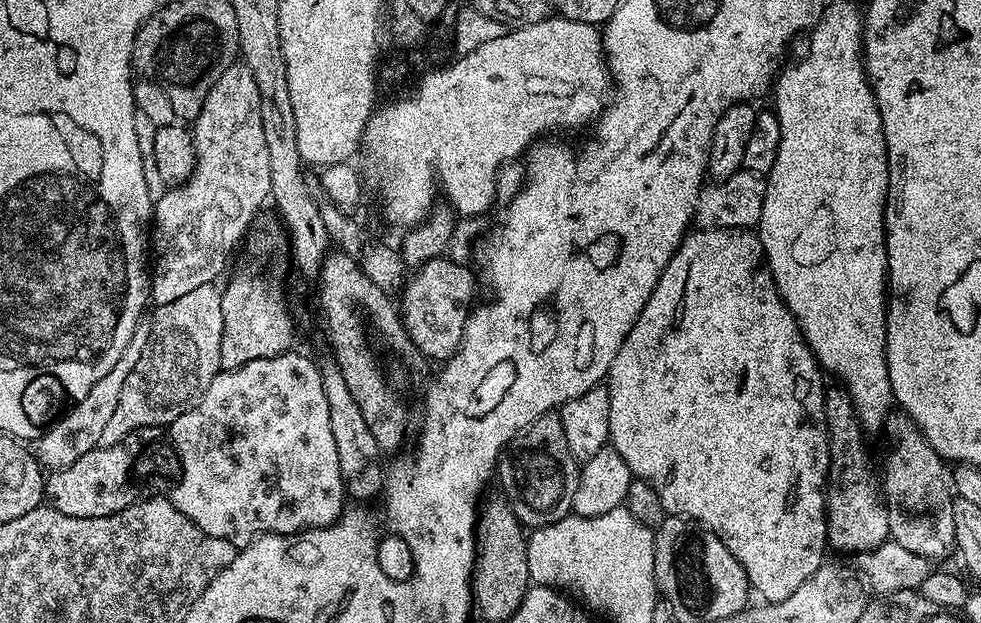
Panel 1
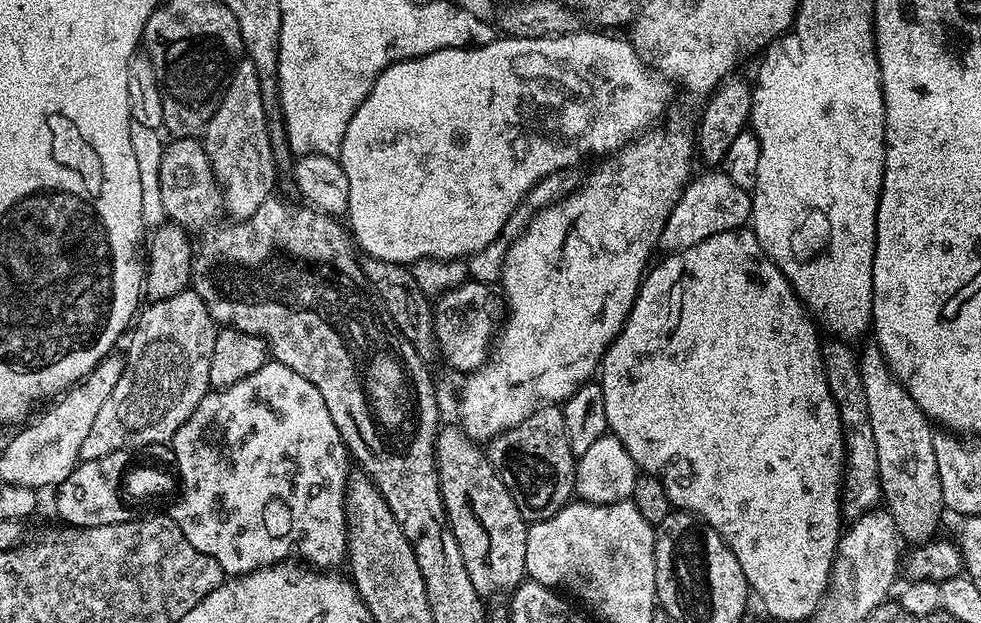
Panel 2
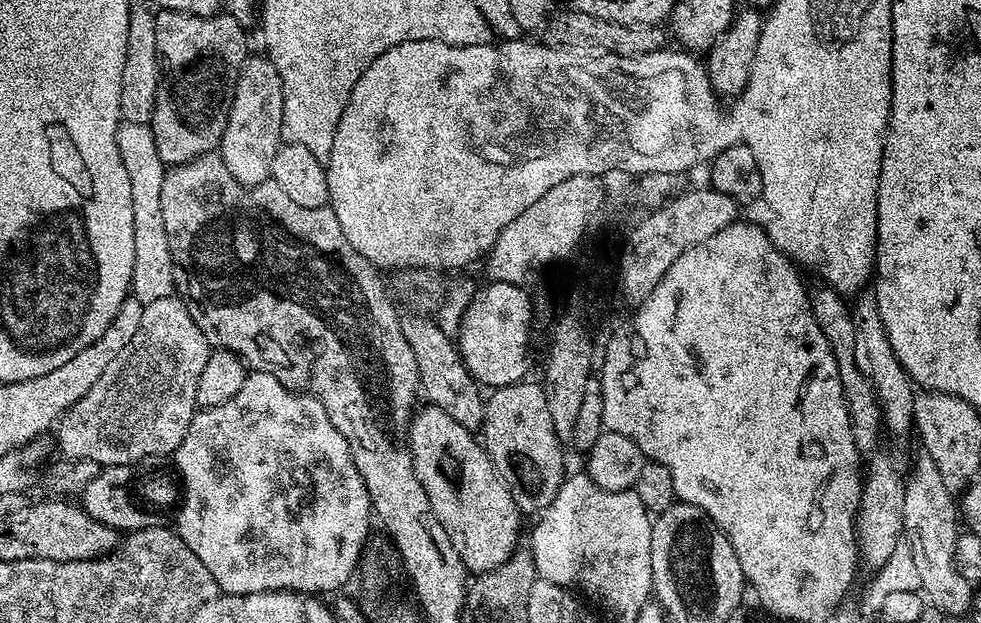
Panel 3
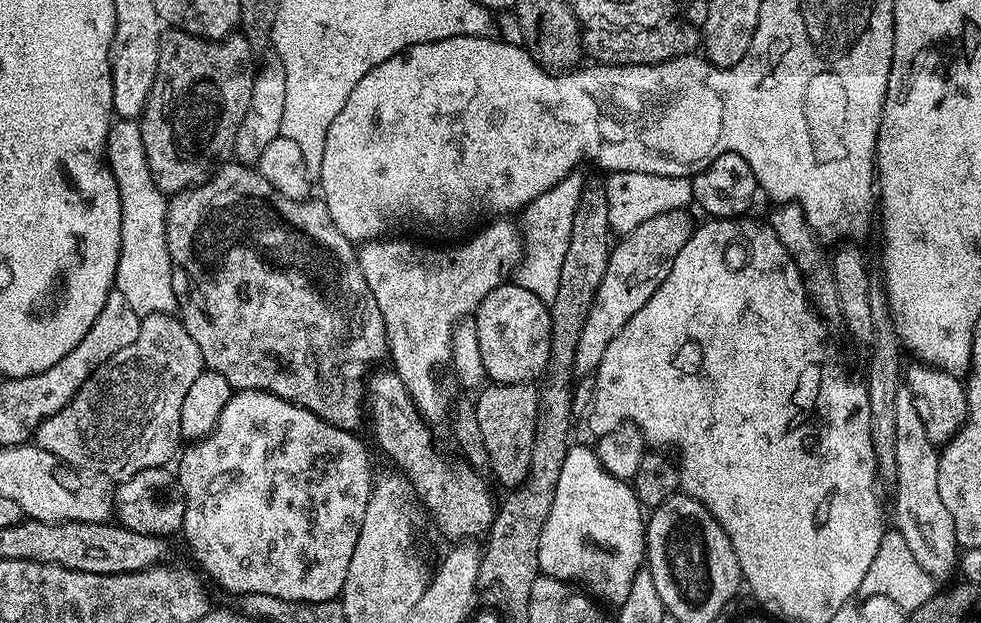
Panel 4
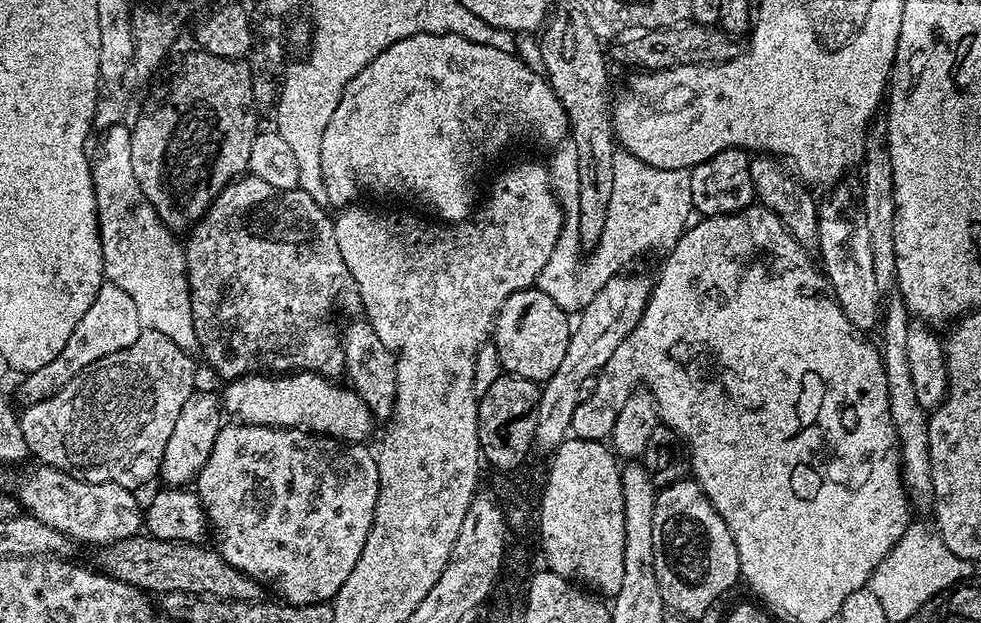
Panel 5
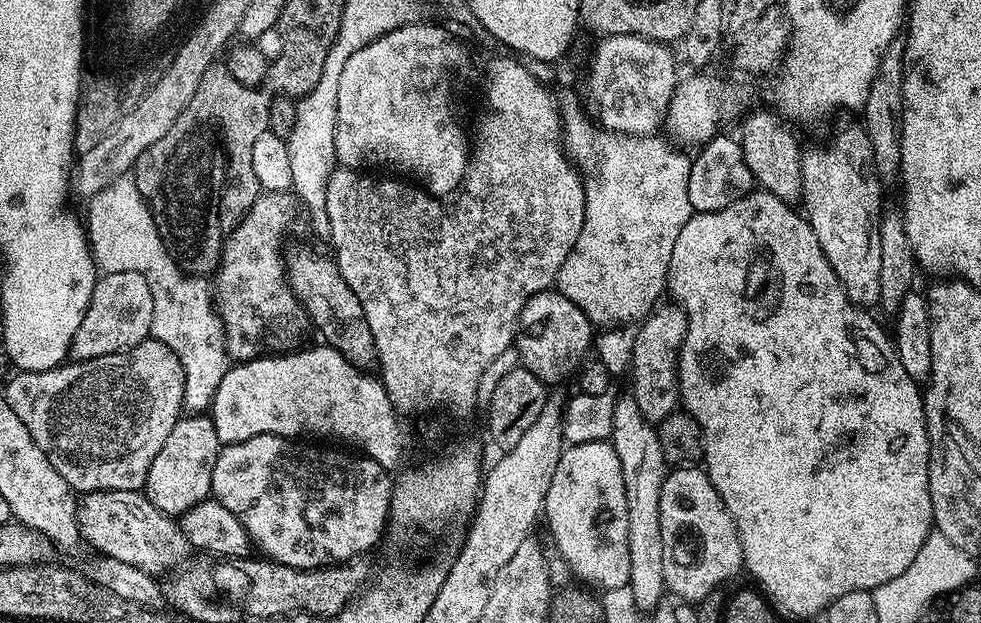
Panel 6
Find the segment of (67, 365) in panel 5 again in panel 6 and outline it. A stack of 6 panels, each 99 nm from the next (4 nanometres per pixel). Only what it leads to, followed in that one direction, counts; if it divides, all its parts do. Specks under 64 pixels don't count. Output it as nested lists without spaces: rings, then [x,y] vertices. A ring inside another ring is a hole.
[[[109,272],[96,281],[88,316],[78,326],[72,339],[71,355],[77,361],[93,360],[111,352],[126,352],[143,340],[149,339],[152,330],[154,302],[146,280],[137,272]]]

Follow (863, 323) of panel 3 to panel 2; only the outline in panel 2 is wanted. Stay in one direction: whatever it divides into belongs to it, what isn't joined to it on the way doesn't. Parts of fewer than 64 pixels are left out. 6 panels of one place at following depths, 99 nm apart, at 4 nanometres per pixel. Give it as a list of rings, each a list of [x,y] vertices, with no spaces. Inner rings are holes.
[[[872,342],[865,352],[859,353],[860,373],[866,390],[866,406],[870,409],[870,426],[874,429],[874,442],[878,445],[878,470],[882,498],[898,526],[905,541],[927,542],[937,535],[936,527],[940,524],[940,515],[946,512],[946,501],[942,498],[942,482],[938,482],[938,461],[934,456],[933,425],[927,414],[910,398],[904,384],[888,364],[887,357],[880,344]]]

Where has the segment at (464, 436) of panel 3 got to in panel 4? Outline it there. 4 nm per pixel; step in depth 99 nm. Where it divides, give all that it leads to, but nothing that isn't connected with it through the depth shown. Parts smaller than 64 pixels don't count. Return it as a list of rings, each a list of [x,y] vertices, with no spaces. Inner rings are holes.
[[[377,367],[369,375],[366,381],[366,412],[370,420],[372,416],[372,430],[381,450],[402,468],[400,470],[415,495],[432,511],[437,526],[449,536],[449,541],[468,542],[483,537],[491,528],[498,507],[484,481],[487,479],[465,462],[451,464],[436,449],[432,432],[428,429],[431,428],[429,421],[418,411],[402,378],[391,367]]]

